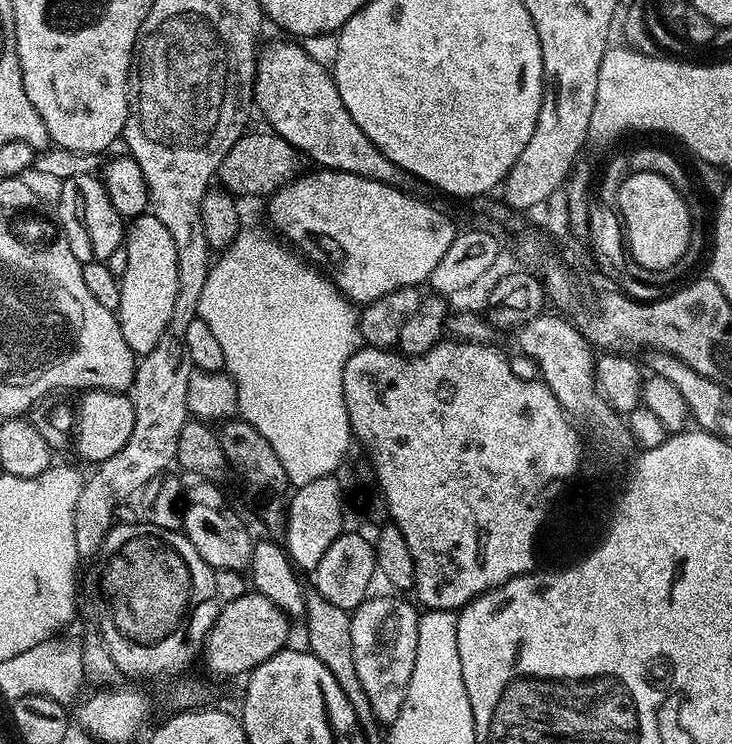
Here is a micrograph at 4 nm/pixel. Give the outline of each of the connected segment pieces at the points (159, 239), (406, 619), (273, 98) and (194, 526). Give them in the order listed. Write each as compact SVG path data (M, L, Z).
M145 214L135 217L127 225L123 256L118 319L126 346L141 357L158 346L158 338L168 329L170 314L174 314L174 302L178 298L178 254L174 254L174 242L166 226L162 226L158 218Z
M372 594L350 612L352 617L350 646L354 646L354 670L358 670L362 690L366 690L366 698L370 701L370 710L374 710L374 718L381 726L390 726L394 722L394 718L398 718L398 714L402 710L402 702L406 702L410 674L414 674L414 658L418 654L418 622L420 618L417 605L412 604L407 604L406 601L399 600L396 596Z
M280 40L277 44L268 44L259 49L258 59L256 61L256 80L252 84L252 94L254 97L254 108L258 113L264 115L264 120L269 129L275 132L277 136L287 142L291 148L296 149L297 153L309 156L313 160L313 165L320 168L329 168L338 170L346 174L358 174L362 178L370 178L382 182L386 186L395 188L411 189L414 184L413 177L408 175L406 170L402 170L386 154L382 154L362 134L358 122L350 118L346 106L342 106L342 98L338 94L338 86L331 79L329 71L322 65L319 65L314 58L299 43L287 44L286 41Z
M192 482L182 496L182 529L184 537L202 554L211 568L244 572L252 562L254 536L248 533L244 520L228 505L228 500L212 482Z

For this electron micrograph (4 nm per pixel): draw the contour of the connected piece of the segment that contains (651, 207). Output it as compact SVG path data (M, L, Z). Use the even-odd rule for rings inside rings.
M632 172L625 176L618 190L615 207L620 213L628 255L637 269L648 274L664 274L685 253L692 228L689 201L666 178Z

